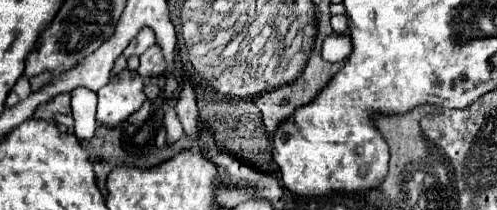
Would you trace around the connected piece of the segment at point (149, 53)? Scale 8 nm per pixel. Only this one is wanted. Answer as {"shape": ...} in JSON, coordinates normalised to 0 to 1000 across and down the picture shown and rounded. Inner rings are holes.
{"shape":[[[310,210],[302,238],[294,238],[282,267],[282,314],[274,333],[286,371],[306,371],[306,362],[326,362],[334,343],[334,286],[326,267],[326,229]]]}

